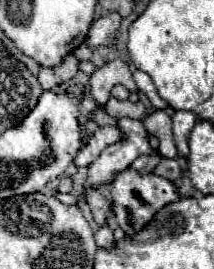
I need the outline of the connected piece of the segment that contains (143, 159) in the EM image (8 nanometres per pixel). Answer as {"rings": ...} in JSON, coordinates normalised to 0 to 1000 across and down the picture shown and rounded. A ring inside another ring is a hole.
{"rings":[[[743,565],[668,572],[668,580],[650,580],[650,587],[621,602],[621,625],[668,632],[668,647],[687,647],[687,639],[706,639],[706,632],[743,610],[743,595],[752,595],[752,572],[743,572]]]}

